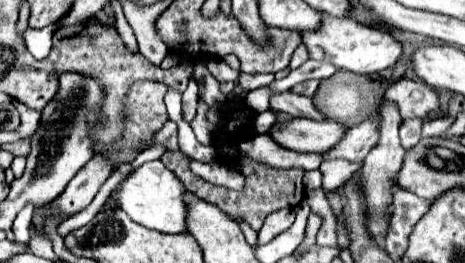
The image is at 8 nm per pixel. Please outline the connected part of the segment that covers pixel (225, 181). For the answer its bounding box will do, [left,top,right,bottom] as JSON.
[189,161,245,191]

